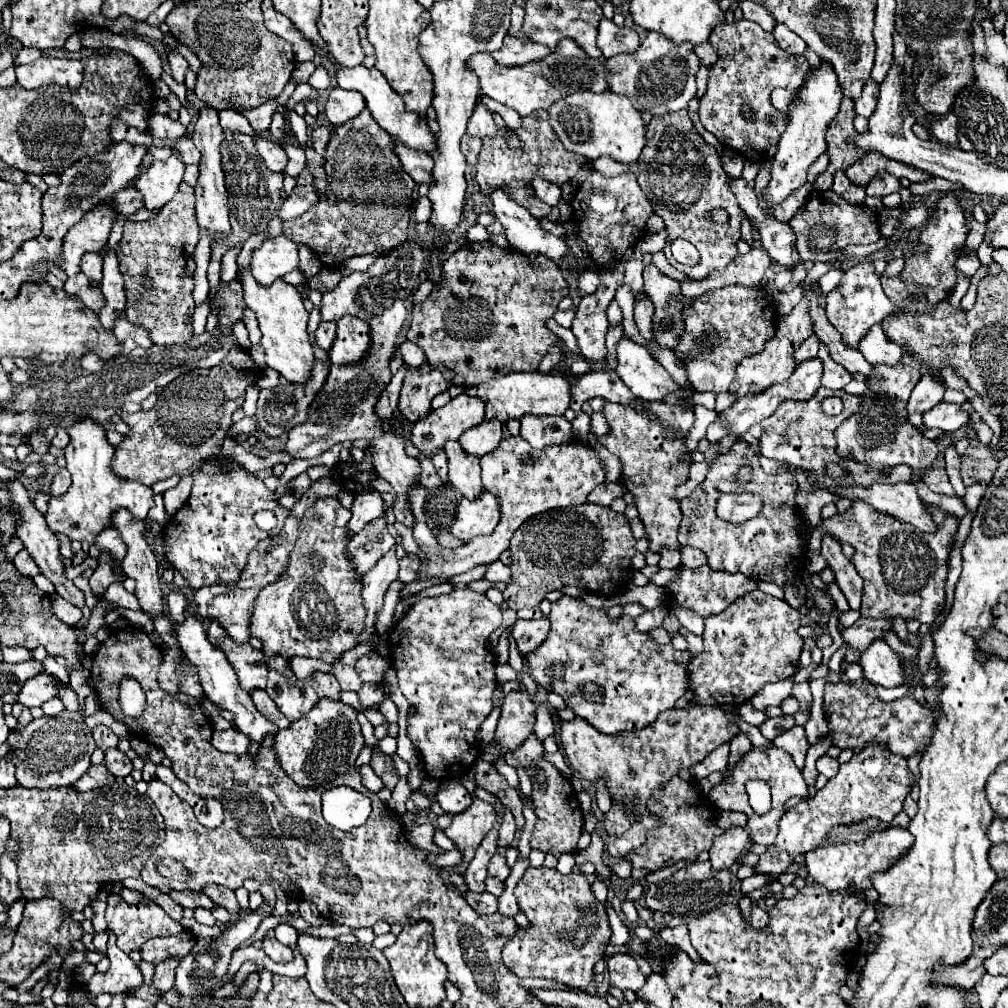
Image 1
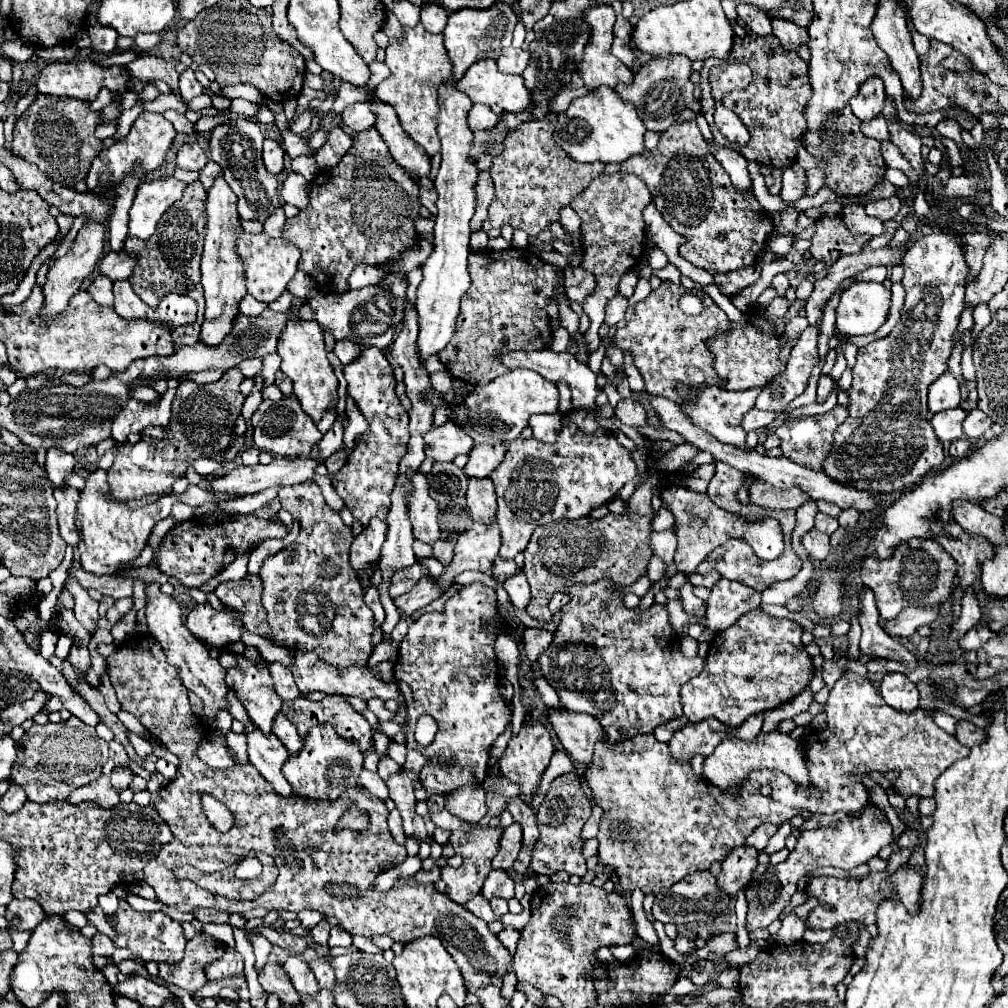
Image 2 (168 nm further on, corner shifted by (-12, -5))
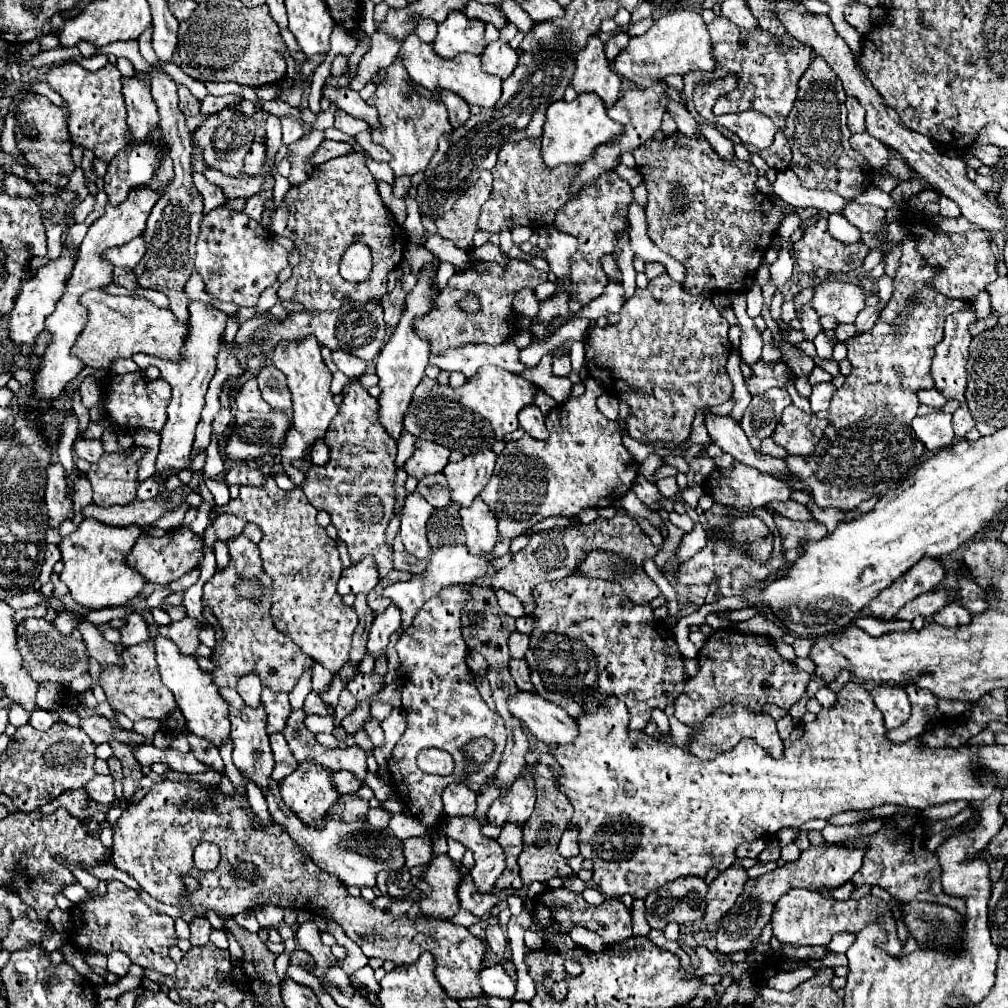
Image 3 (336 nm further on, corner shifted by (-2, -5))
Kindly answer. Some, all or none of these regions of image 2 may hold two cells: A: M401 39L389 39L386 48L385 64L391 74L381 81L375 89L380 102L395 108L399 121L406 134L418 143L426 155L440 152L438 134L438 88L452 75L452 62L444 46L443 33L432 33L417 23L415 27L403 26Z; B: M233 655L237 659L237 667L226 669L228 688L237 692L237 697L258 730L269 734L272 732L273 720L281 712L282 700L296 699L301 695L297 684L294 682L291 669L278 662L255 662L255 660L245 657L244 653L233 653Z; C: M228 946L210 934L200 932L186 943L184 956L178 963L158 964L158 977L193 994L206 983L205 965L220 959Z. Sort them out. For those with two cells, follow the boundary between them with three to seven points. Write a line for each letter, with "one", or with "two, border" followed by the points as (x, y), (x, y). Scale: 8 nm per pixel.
A: one
B: two, border (267, 663), (273, 690), (282, 699)
C: one

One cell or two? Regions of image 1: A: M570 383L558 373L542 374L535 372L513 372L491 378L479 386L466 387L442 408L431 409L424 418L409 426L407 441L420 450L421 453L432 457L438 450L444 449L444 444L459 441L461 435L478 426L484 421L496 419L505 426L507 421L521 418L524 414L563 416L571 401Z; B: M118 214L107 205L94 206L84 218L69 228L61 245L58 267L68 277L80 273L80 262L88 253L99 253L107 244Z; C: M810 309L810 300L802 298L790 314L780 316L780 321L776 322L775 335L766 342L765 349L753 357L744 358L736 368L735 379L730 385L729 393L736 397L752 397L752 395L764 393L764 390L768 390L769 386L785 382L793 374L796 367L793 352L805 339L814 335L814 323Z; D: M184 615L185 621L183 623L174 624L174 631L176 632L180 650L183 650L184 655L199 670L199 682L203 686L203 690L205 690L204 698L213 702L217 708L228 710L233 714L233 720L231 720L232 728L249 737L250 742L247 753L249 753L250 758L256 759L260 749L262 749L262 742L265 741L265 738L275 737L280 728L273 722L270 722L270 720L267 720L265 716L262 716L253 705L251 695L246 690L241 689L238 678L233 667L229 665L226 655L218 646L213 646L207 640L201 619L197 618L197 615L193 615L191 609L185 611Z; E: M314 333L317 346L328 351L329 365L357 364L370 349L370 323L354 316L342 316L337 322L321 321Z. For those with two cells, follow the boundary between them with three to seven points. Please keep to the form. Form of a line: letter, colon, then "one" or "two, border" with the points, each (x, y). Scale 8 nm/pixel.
A: two, border (463, 393), (477, 397), (484, 404), (484, 420)
B: one
C: one
D: one
E: two, border (336, 322), (335, 337), (328, 350)

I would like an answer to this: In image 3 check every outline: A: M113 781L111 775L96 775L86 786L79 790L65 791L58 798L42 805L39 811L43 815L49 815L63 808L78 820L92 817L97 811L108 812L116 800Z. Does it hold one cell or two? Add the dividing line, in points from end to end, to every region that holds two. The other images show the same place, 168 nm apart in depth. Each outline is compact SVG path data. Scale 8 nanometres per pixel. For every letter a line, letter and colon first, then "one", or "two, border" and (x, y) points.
A: two, border (81, 788), (88, 798), (97, 802), (111, 804)

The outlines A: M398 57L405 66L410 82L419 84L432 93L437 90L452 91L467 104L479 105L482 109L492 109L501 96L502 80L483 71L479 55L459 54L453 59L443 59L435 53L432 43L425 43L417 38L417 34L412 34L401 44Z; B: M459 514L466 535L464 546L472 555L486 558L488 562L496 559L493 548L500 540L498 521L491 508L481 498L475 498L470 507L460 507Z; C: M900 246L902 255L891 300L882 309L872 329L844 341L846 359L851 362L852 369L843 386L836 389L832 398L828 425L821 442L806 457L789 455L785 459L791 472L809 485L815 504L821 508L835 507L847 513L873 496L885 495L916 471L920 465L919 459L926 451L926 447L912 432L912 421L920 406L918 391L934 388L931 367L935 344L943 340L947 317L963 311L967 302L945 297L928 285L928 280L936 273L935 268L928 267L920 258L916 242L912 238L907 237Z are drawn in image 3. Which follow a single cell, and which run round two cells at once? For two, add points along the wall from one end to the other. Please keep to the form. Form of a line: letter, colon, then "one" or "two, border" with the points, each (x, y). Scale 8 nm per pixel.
A: one
B: one
C: one

